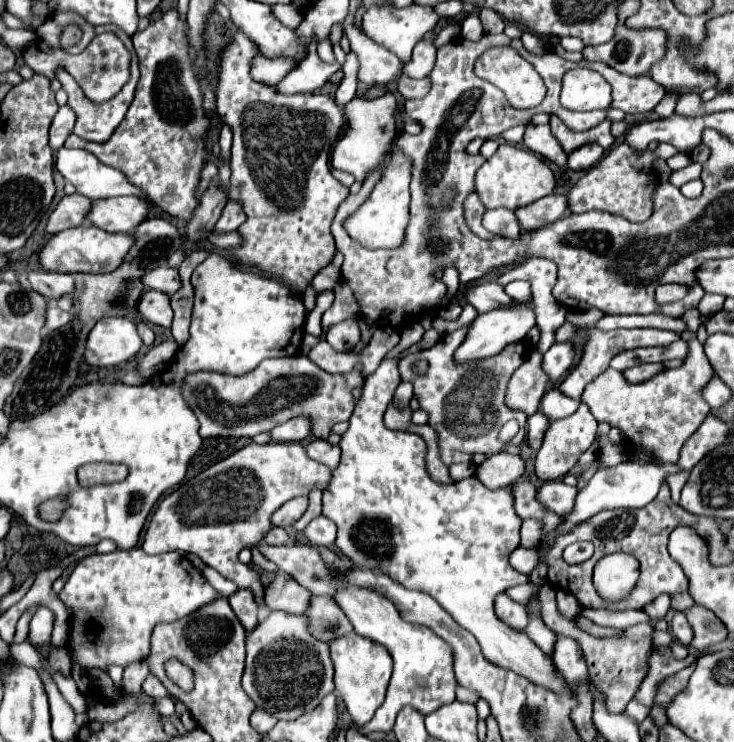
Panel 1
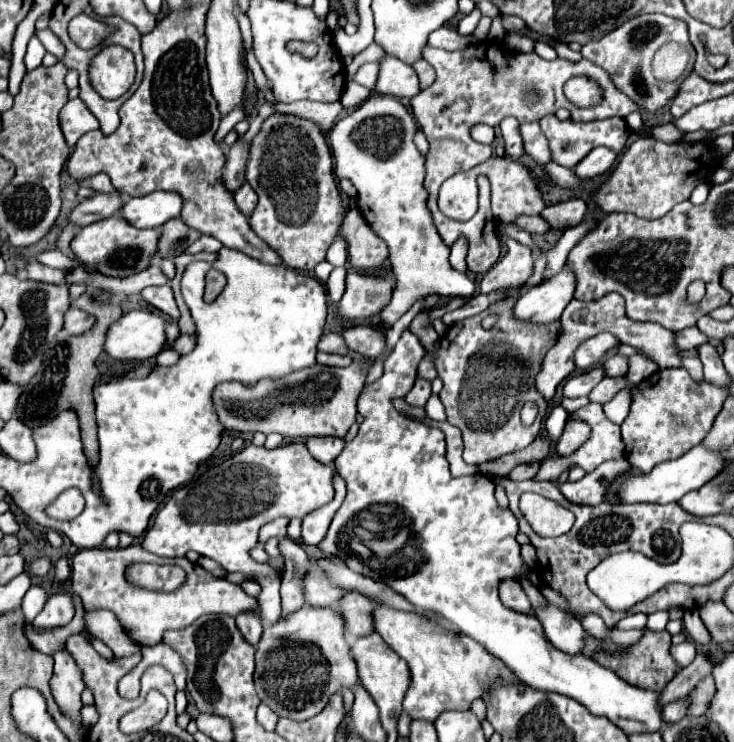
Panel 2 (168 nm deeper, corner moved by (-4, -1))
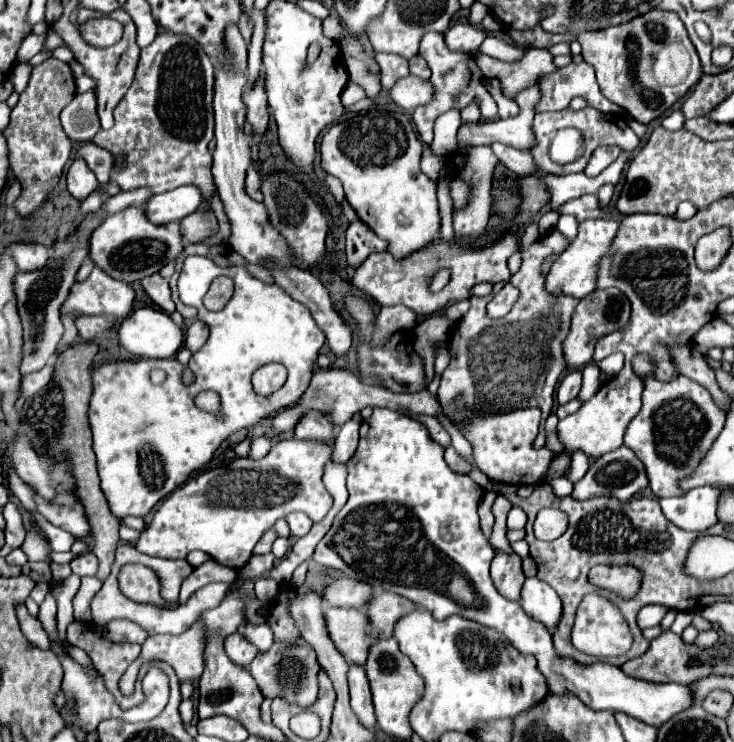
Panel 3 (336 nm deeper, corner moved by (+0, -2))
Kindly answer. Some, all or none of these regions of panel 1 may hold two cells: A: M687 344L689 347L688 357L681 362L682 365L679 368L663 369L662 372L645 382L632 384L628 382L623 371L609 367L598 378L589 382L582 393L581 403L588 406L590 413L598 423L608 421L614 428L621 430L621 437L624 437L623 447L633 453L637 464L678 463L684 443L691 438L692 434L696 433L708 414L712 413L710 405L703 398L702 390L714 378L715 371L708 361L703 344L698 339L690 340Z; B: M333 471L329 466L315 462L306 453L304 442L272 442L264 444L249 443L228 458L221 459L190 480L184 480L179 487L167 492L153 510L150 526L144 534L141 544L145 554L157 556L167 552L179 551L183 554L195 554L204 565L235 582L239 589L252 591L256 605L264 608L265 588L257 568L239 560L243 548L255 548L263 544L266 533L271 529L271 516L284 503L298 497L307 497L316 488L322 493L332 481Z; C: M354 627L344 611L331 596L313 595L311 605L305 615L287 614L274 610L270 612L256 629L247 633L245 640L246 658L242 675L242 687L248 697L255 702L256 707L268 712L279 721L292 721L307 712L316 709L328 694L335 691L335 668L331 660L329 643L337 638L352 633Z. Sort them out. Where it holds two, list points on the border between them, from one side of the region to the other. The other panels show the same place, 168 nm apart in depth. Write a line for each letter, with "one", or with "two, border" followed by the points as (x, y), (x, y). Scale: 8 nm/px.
A: one
B: one
C: two, border (306, 614), (310, 622), (310, 631), (316, 637), (329, 642)

